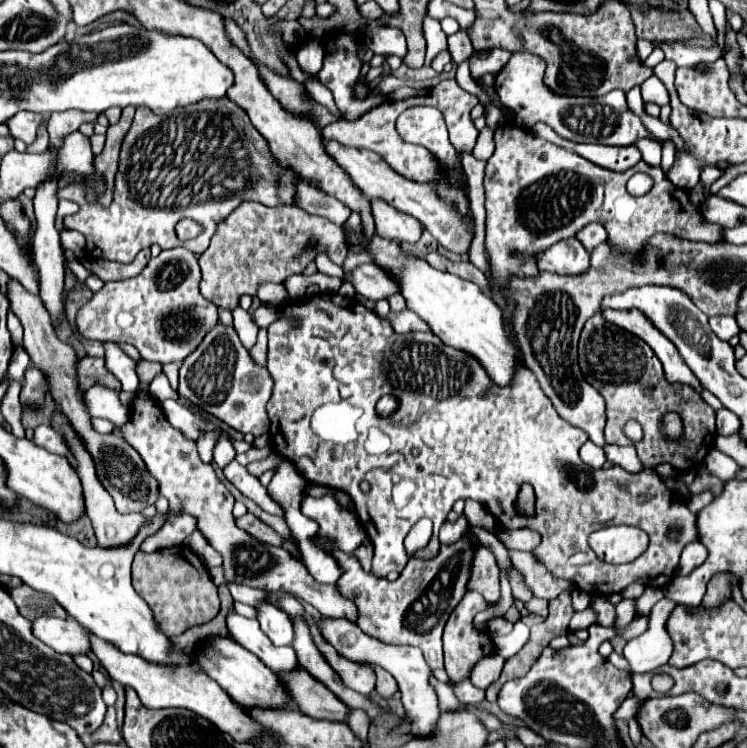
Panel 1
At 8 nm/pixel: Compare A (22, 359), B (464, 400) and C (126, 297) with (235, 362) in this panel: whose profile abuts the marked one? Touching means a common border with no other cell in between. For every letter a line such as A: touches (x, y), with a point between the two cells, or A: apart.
A: apart
B: touches (269, 398)
C: touches (201, 341)

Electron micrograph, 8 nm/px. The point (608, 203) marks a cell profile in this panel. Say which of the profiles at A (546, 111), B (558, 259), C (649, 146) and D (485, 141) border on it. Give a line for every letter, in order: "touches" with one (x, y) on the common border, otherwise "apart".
A: touches (521, 126)
B: touches (553, 243)
C: touches (649, 163)
D: touches (494, 147)

